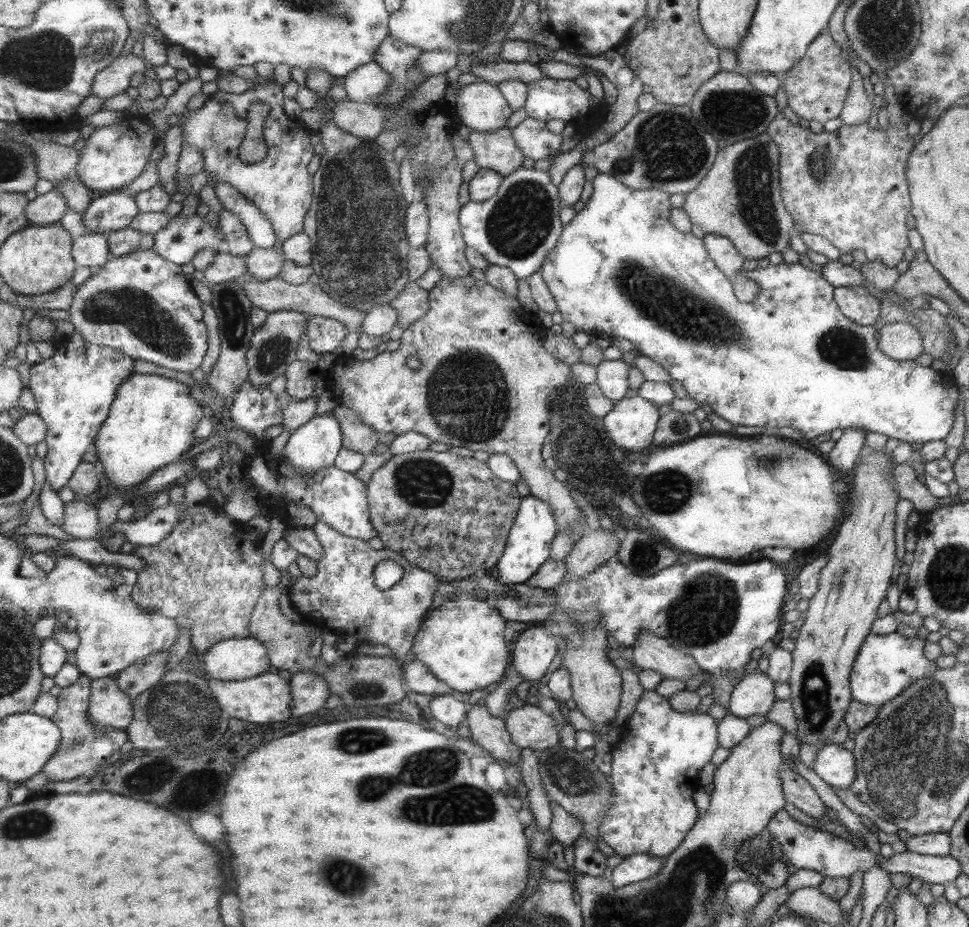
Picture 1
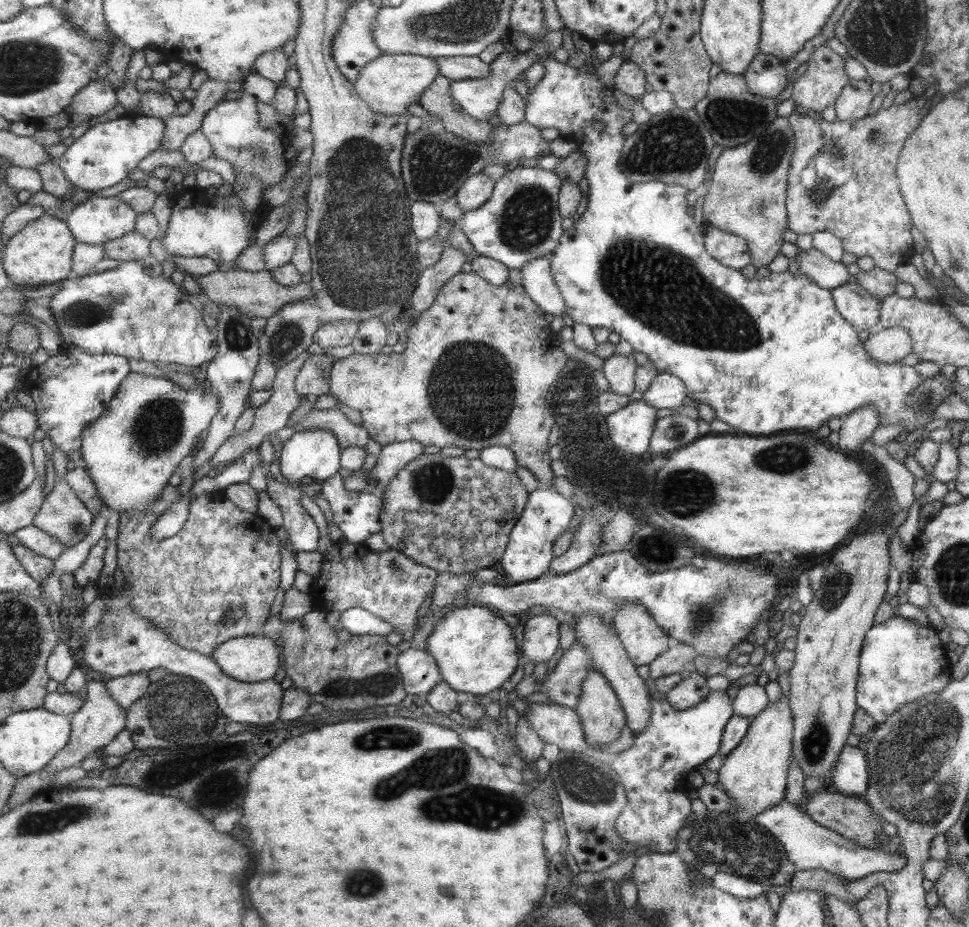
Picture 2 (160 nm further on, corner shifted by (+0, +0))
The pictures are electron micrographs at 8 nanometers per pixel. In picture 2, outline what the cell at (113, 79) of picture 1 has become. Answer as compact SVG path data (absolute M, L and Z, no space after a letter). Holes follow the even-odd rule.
M105 81L91 82L74 98L72 105L64 112L70 115L97 117L111 112L117 106L117 89Z

